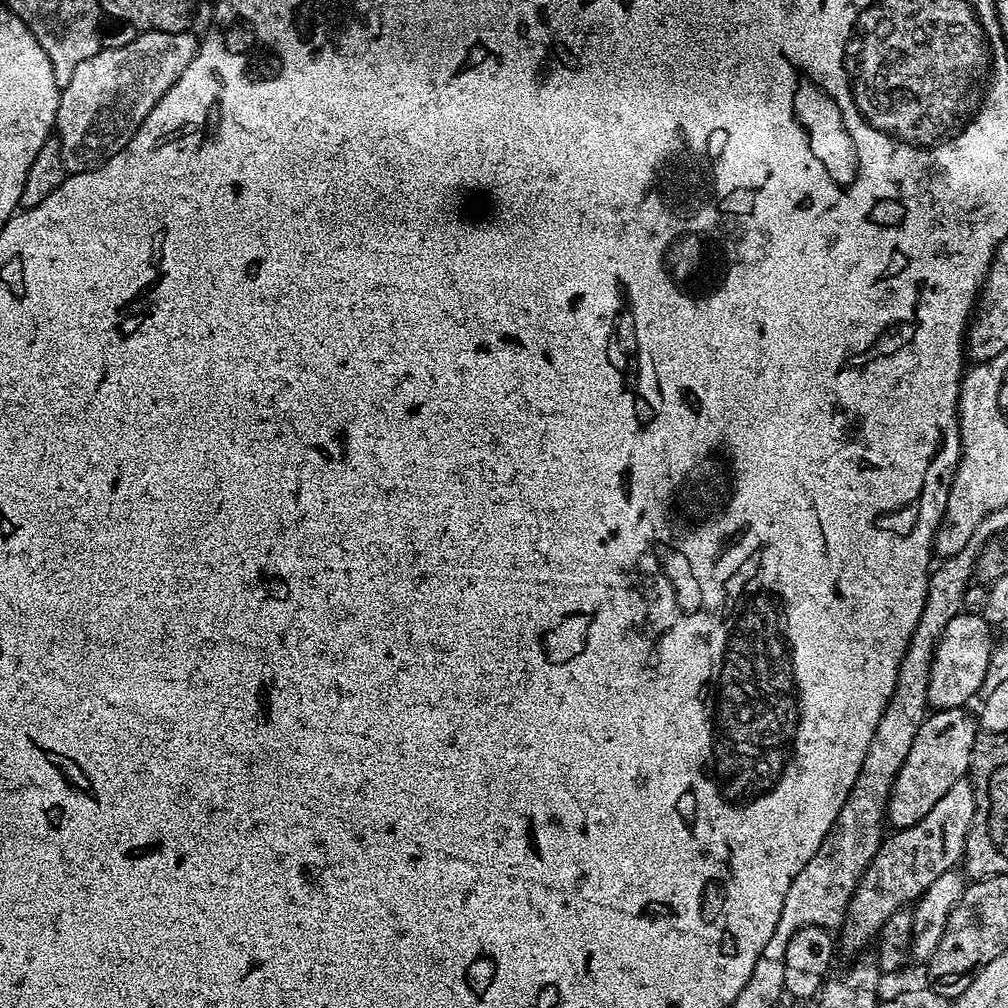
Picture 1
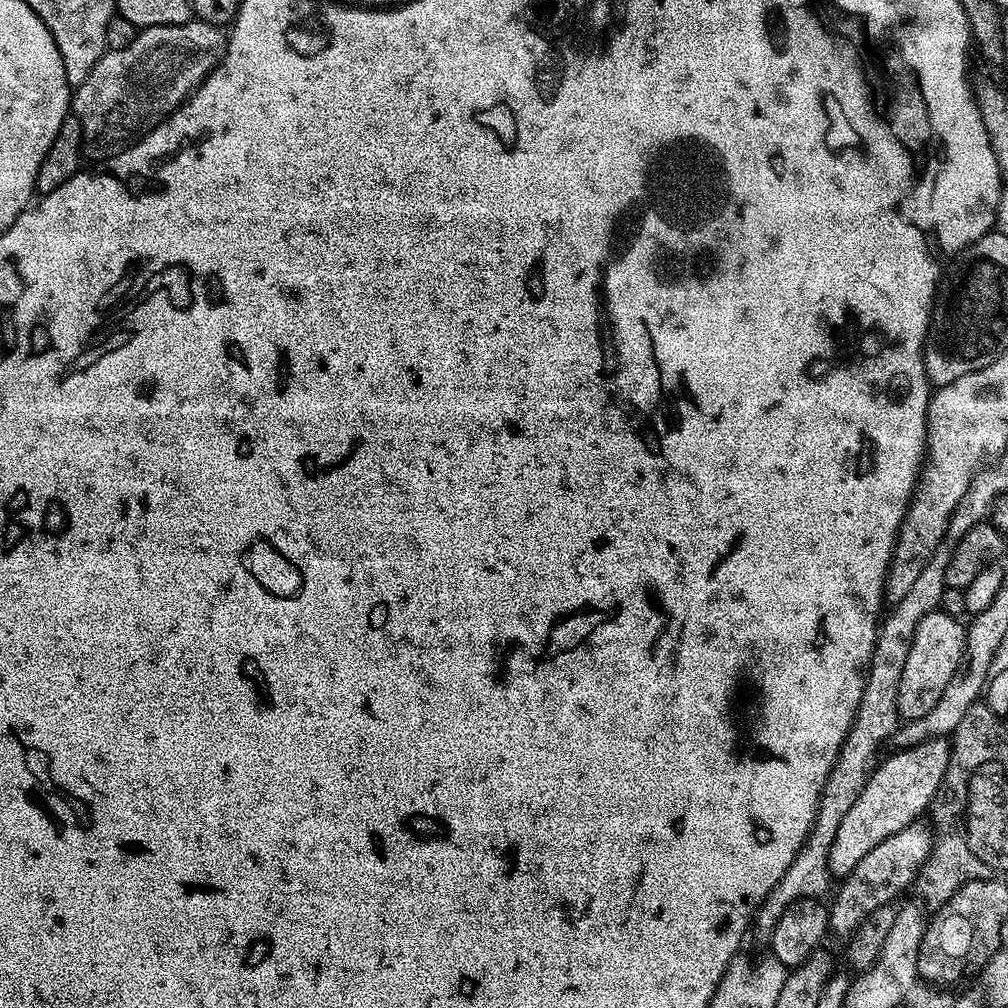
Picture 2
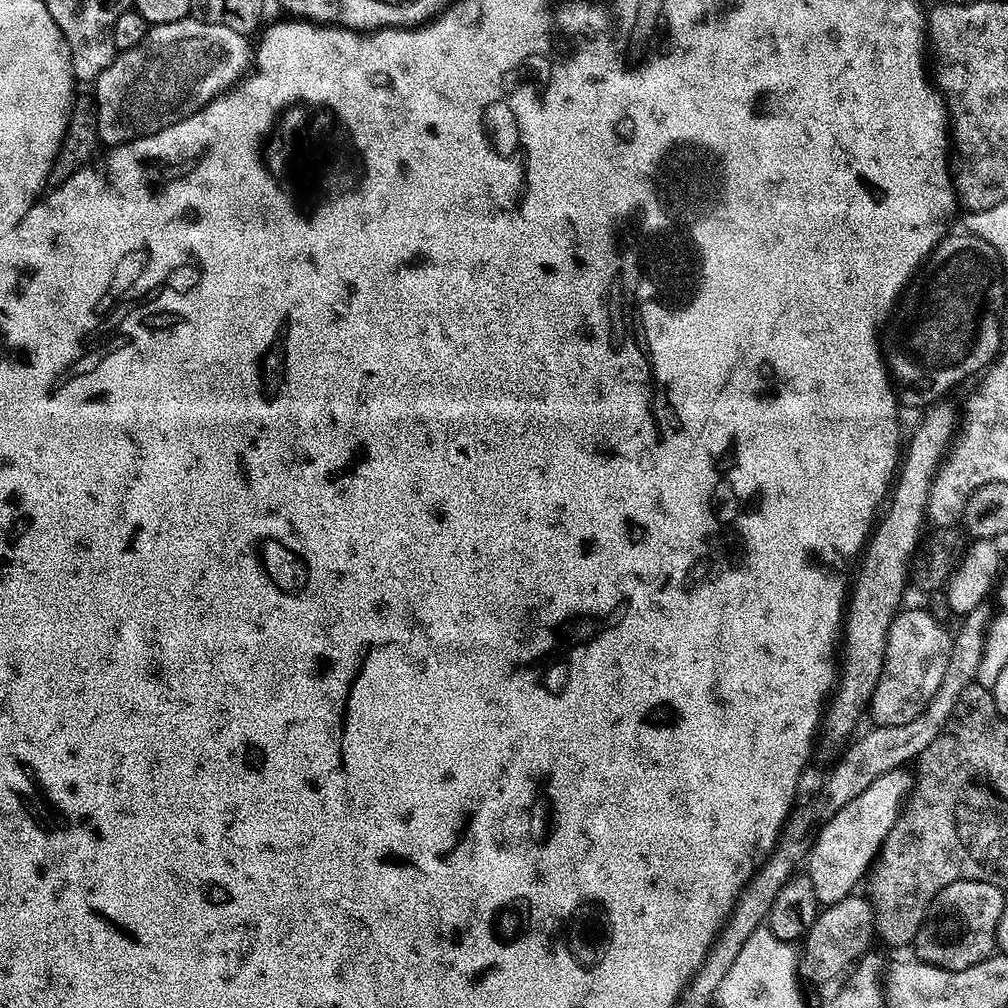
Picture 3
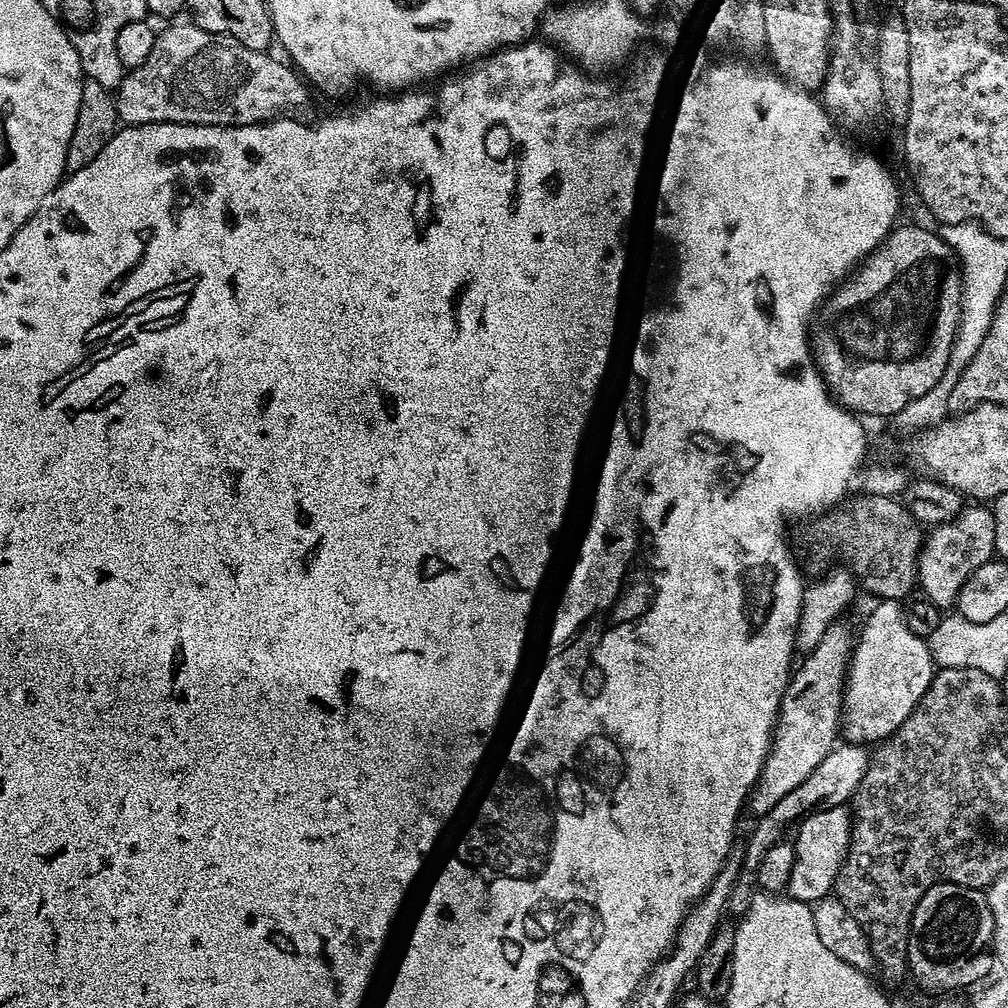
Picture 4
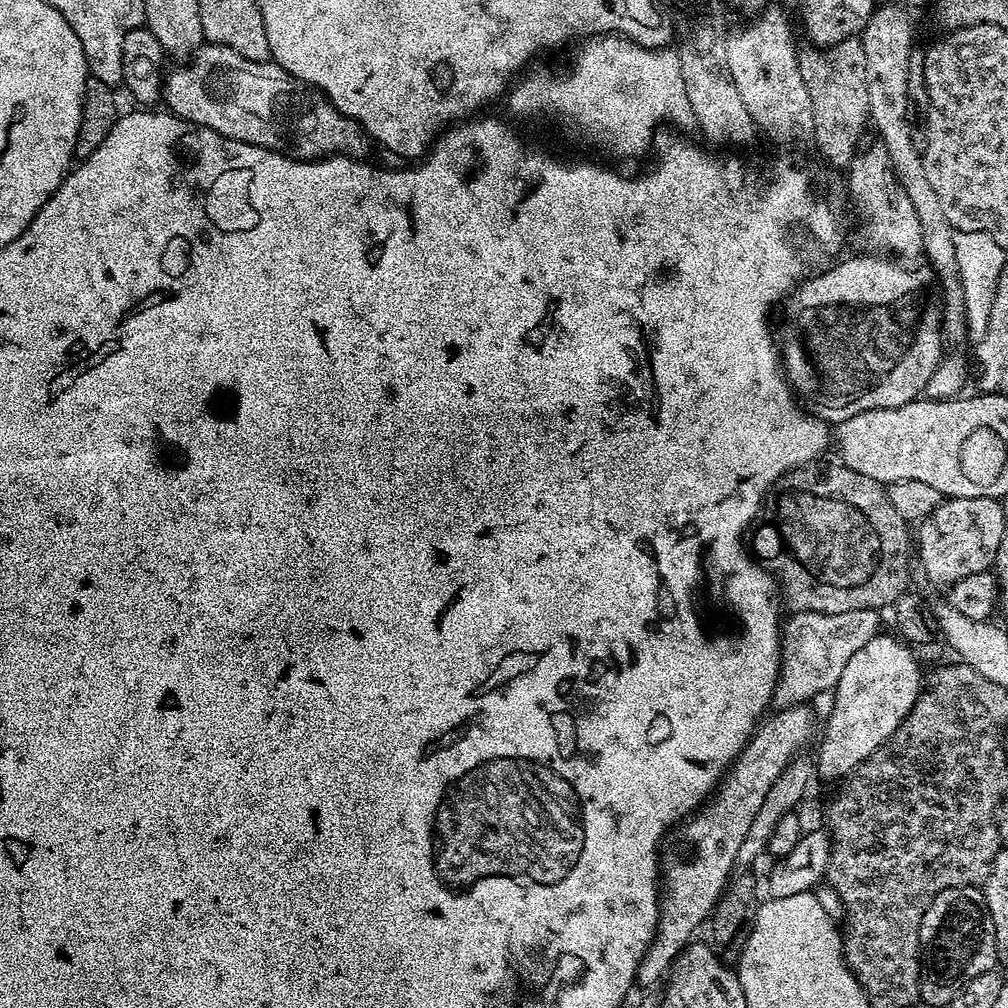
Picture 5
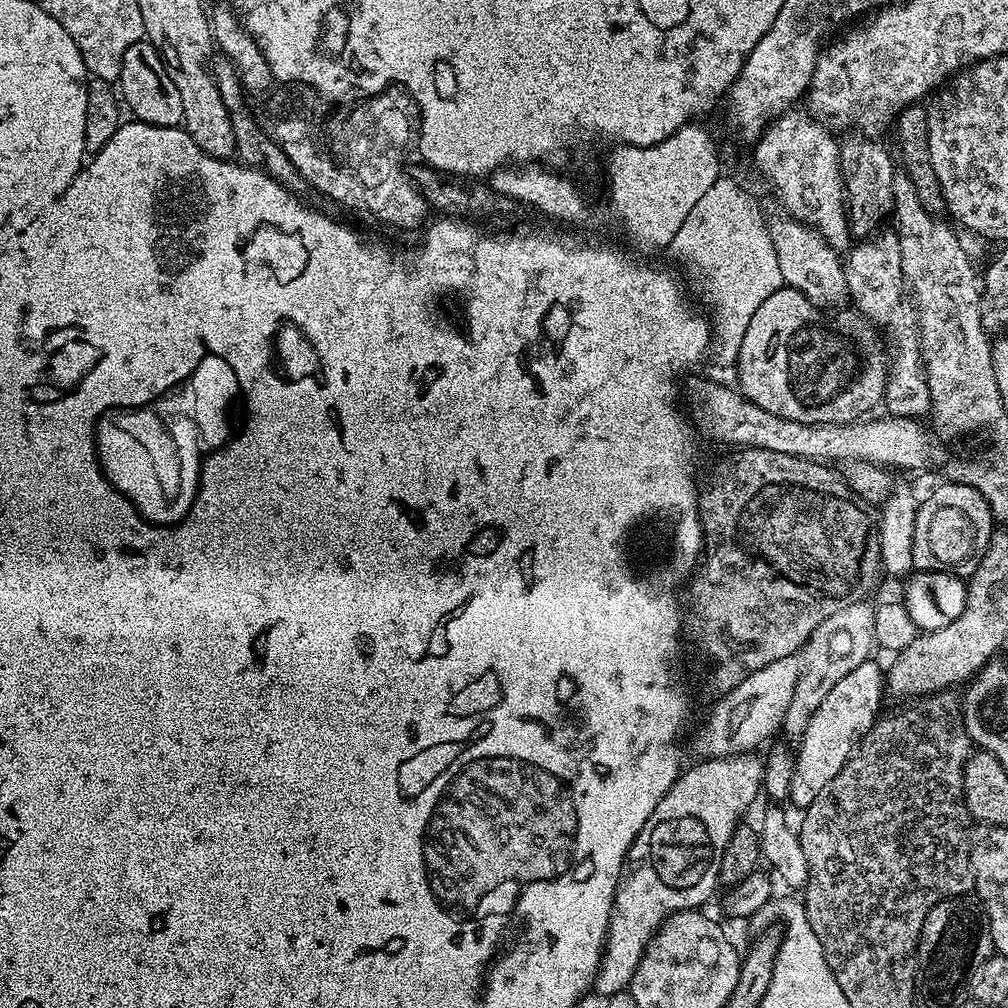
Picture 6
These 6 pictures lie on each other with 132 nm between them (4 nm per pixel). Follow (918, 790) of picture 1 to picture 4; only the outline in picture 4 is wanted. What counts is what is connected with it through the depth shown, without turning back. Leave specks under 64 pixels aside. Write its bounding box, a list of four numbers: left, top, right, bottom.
[786,806,853,902]

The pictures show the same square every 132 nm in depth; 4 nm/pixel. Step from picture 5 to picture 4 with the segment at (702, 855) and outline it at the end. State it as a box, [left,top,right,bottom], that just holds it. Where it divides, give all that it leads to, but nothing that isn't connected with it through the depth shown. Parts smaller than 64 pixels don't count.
[750,623,854,817]

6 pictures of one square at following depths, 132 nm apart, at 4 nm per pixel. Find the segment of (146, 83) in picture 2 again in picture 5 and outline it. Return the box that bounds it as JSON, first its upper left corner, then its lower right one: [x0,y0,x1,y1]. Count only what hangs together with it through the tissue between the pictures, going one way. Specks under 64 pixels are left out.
[162,42,294,148]

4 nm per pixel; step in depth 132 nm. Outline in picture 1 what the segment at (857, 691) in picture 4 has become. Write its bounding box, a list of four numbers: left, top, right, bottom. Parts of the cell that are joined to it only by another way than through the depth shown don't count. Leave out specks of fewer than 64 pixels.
[928,610,994,709]

